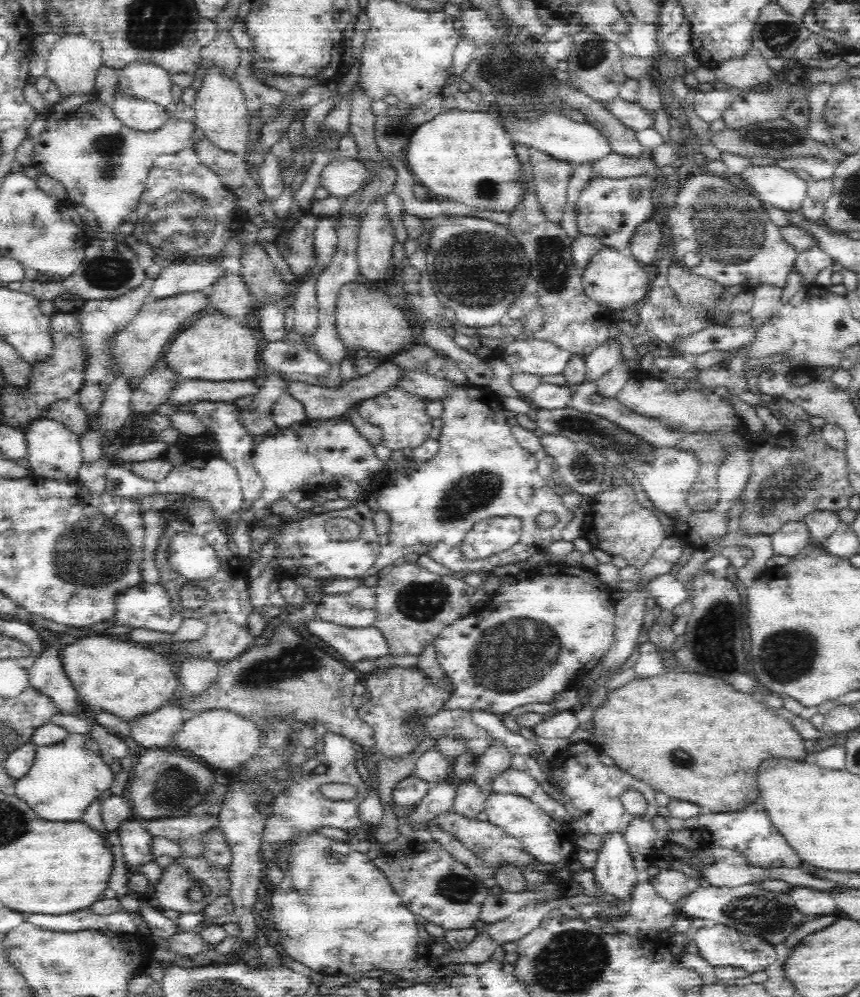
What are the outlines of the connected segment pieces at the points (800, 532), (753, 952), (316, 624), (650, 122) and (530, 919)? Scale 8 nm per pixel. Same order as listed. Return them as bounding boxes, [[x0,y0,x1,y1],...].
[[772,522,810,558],[694,926,776,972],[300,618,390,664],[606,98,656,134],[484,894,596,946]]

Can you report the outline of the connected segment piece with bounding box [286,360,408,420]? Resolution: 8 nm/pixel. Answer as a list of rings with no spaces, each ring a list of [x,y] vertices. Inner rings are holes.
[[[384,360],[384,364],[374,372],[374,374],[368,374],[368,376],[360,376],[360,378],[354,378],[350,380],[348,384],[340,386],[338,390],[332,390],[332,388],[324,388],[324,386],[310,386],[308,382],[288,382],[286,386],[286,392],[296,398],[298,402],[302,402],[302,406],[306,408],[306,416],[308,420],[336,420],[336,418],[342,418],[348,414],[348,410],[352,406],[358,406],[362,404],[364,400],[370,400],[370,398],[376,398],[388,390],[392,390],[396,386],[396,382],[406,374],[408,370],[402,370],[398,366],[394,366],[390,360]]]

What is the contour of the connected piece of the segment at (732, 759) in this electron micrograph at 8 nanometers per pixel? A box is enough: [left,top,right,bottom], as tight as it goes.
[590,672,808,814]

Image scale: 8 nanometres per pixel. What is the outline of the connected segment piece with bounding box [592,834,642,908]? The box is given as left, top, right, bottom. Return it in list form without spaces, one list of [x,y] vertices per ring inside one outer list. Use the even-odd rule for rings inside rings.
[[[610,834],[610,836],[604,836],[604,842],[602,846],[596,850],[598,852],[598,862],[596,866],[592,868],[594,872],[594,878],[596,878],[596,886],[602,890],[602,892],[608,892],[612,896],[616,896],[618,900],[624,900],[626,902],[626,908],[628,908],[628,902],[630,902],[630,896],[634,892],[634,886],[638,882],[638,878],[642,878],[632,862],[632,852],[624,840],[622,834]]]

